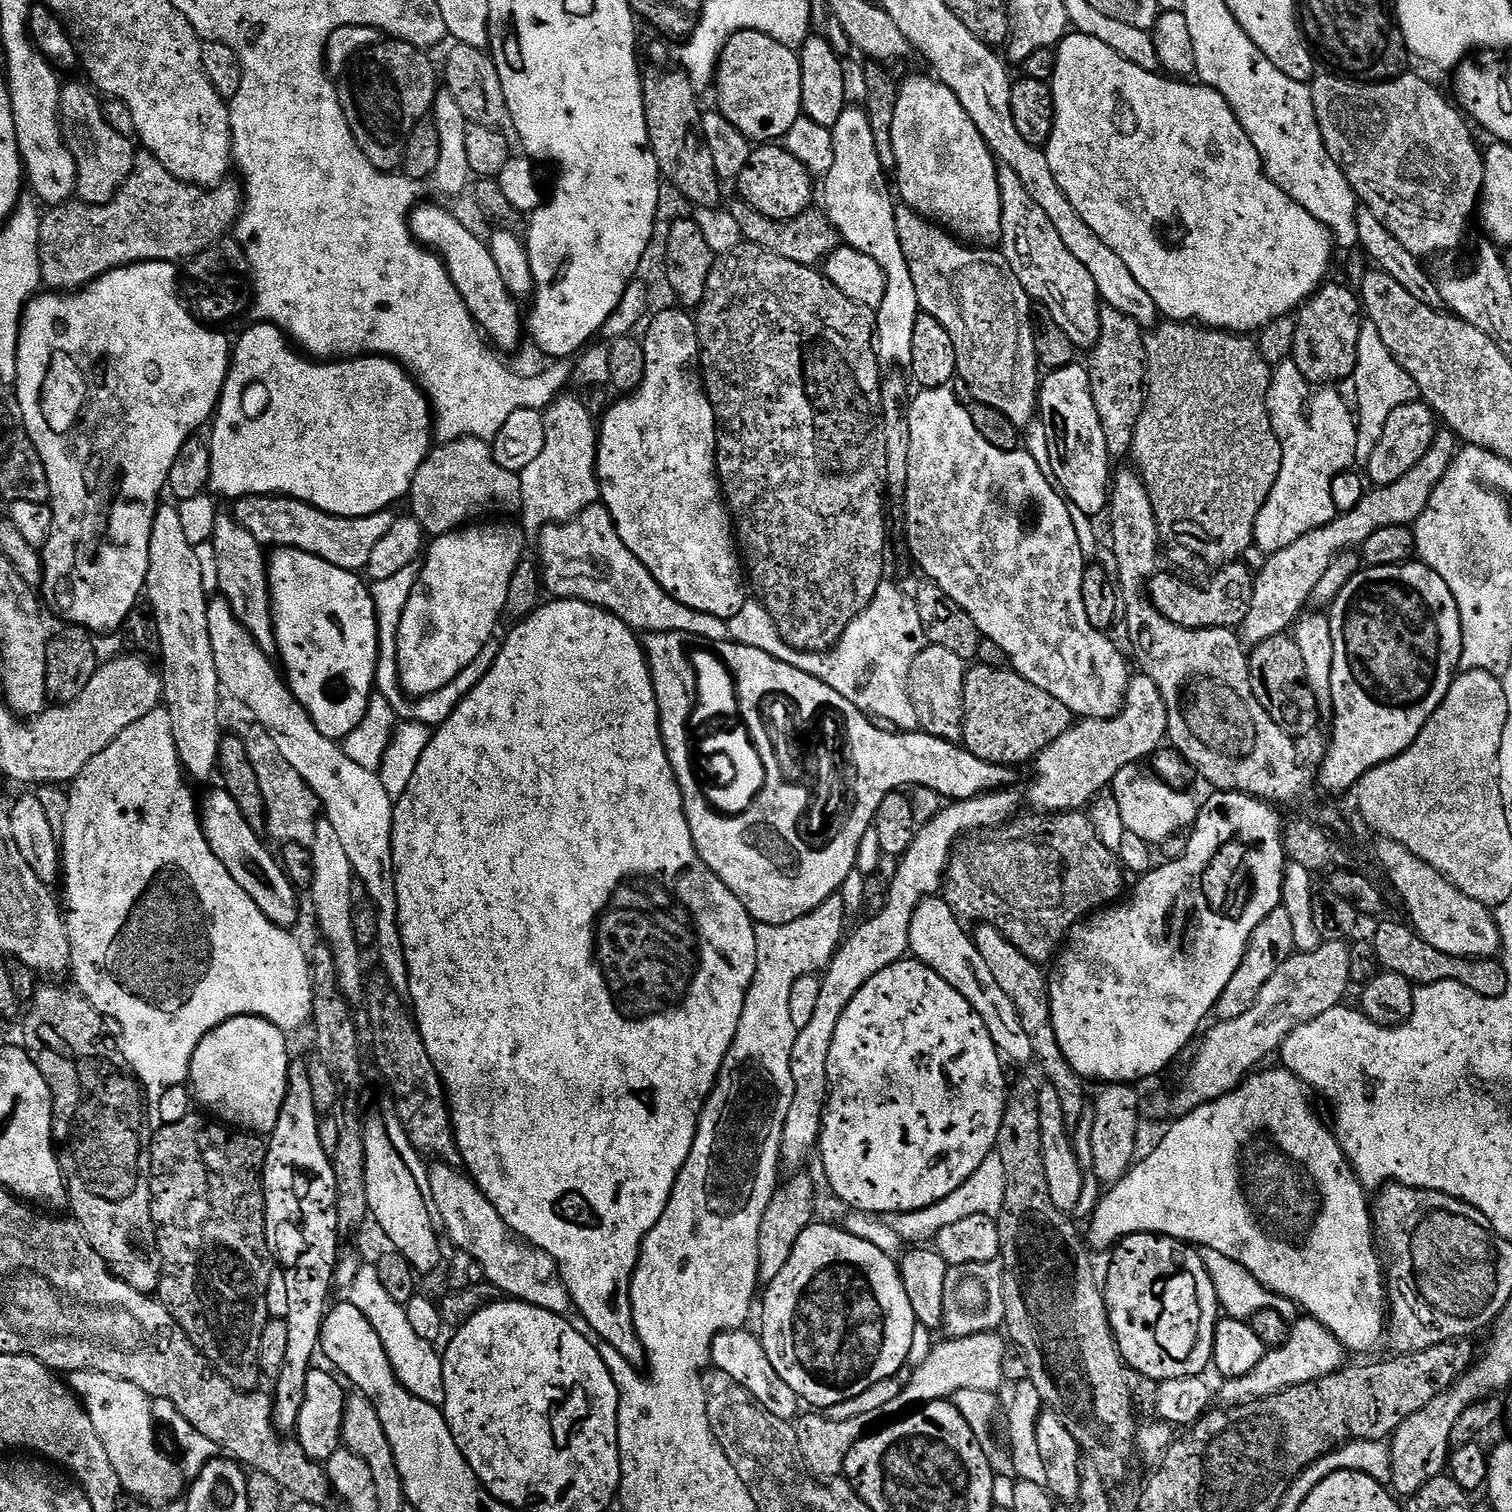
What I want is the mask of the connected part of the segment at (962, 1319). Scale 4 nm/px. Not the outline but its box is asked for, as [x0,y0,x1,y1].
[942,1259,1006,1340]

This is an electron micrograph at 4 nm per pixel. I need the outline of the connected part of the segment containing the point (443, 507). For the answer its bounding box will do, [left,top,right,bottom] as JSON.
[411,436,522,538]

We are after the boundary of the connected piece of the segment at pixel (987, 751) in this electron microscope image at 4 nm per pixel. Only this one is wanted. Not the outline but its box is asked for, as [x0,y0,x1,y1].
[963,664,1074,766]

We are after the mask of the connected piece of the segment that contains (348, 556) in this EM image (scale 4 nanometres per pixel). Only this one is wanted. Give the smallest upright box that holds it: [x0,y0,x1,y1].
[234,496,398,573]

